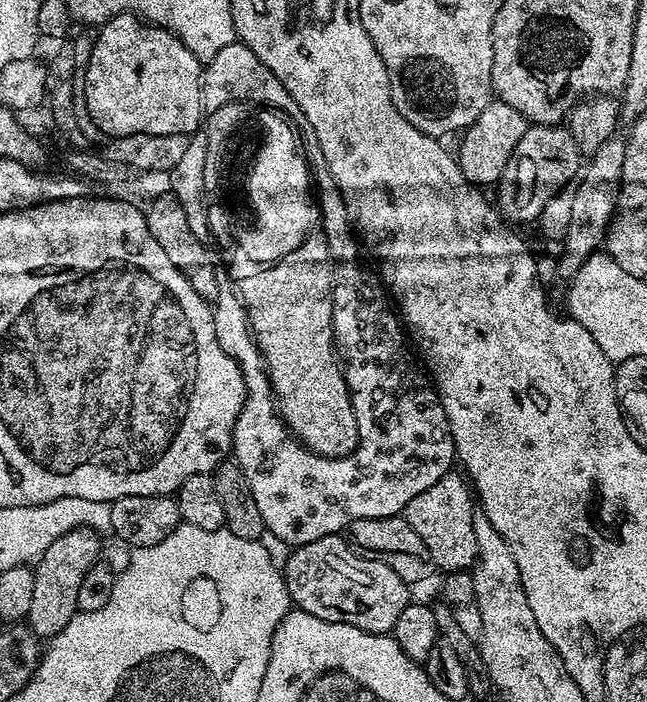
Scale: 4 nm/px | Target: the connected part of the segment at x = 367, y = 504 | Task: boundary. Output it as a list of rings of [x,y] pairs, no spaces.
[[[344,264],[341,268],[339,265],[332,274],[332,338],[342,361],[348,392],[352,396],[360,439],[356,443],[356,451],[350,456],[339,456],[333,460],[320,456],[304,447],[289,432],[277,409],[260,348],[252,339],[248,312],[244,309],[239,291],[229,288],[220,292],[212,304],[212,317],[218,346],[234,358],[244,379],[244,405],[232,427],[231,455],[239,464],[242,474],[246,474],[246,482],[250,482],[250,494],[254,494],[254,503],[262,514],[265,529],[278,534],[282,542],[290,546],[309,544],[318,538],[343,533],[348,524],[358,518],[377,520],[383,516],[399,516],[414,494],[422,494],[422,490],[426,490],[426,486],[434,486],[442,474],[453,471],[456,447],[444,407],[440,404],[433,381],[421,365],[421,369],[416,365],[404,341],[405,329],[401,317],[379,275],[366,273],[356,264]]]

